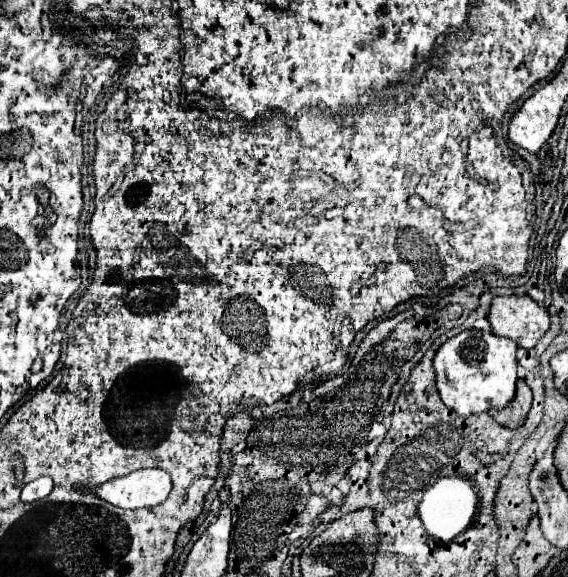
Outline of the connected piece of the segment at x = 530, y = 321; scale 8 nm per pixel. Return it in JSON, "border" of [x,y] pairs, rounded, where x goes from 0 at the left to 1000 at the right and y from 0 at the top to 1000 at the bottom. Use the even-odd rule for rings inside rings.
{"border":[[[875,513],[861,558],[868,579],[900,586],[917,603],[938,603],[967,572],[967,541],[931,513]]]}

